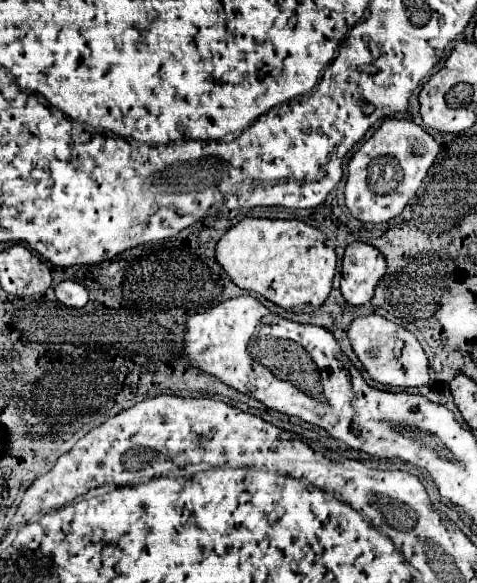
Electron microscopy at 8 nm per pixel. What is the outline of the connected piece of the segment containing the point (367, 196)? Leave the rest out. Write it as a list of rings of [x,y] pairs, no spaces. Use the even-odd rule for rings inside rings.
[[[387,119],[351,157],[347,167],[345,205],[363,223],[385,223],[397,217],[427,175],[439,153],[435,139],[413,121]]]

